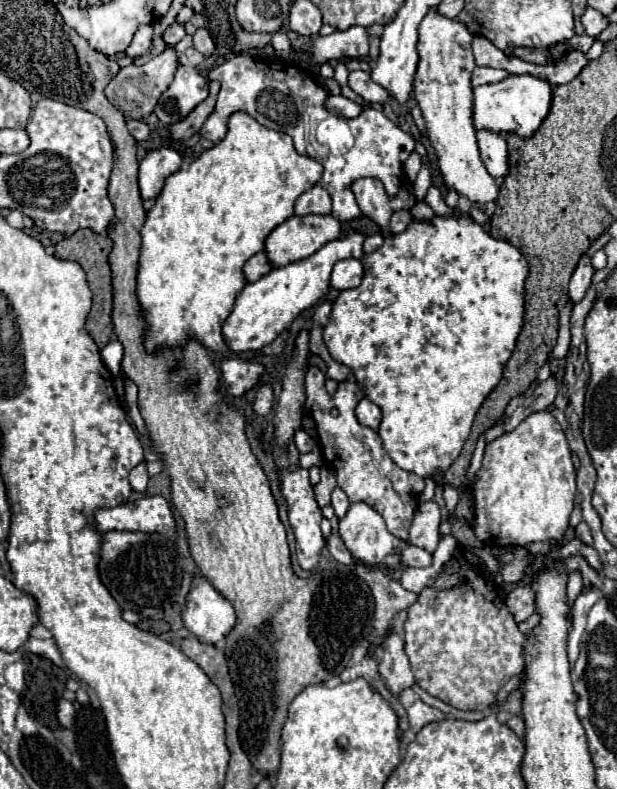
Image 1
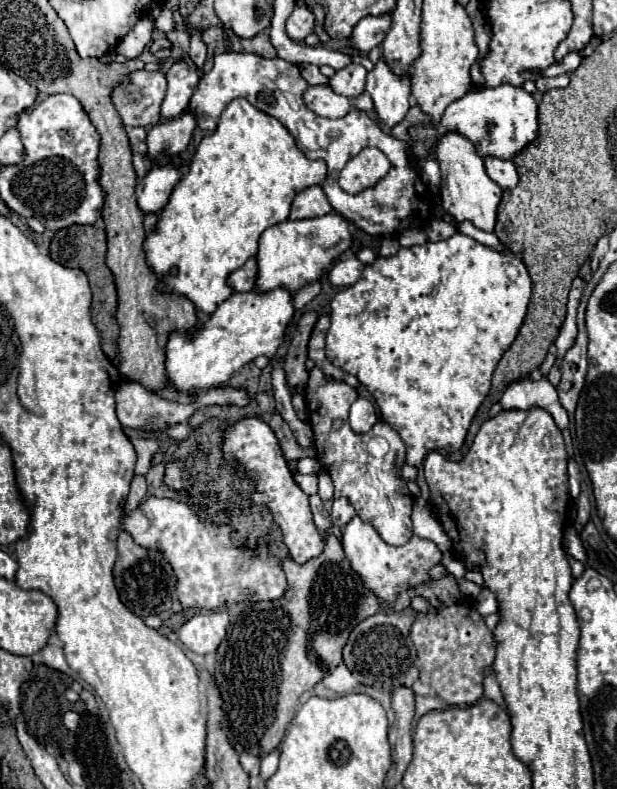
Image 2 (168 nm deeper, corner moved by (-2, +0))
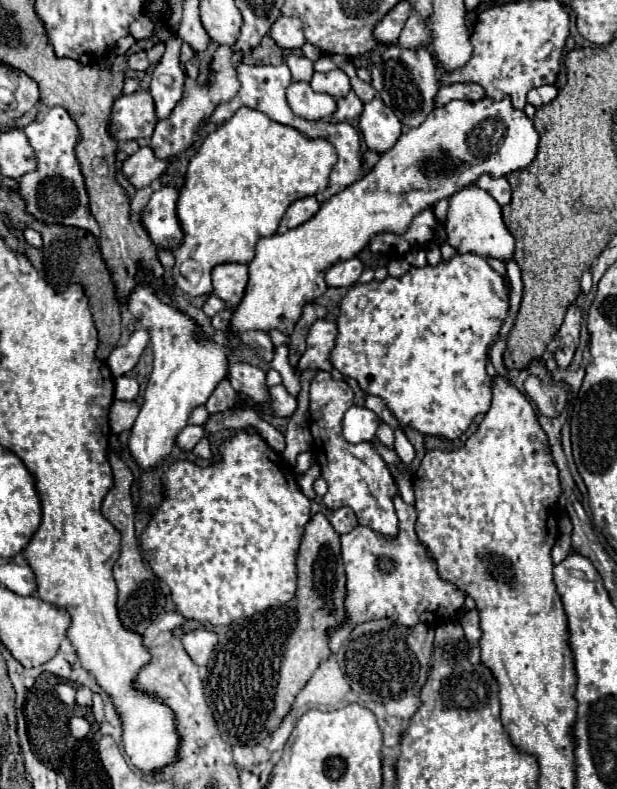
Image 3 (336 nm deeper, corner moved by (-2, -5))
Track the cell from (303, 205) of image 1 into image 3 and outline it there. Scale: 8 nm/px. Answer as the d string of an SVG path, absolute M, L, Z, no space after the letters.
M307 196L307 198L295 200L295 202L287 208L287 212L285 212L285 216L283 216L283 220L281 220L277 232L283 234L283 232L287 232L287 228L289 228L289 230L291 230L291 228L297 228L299 224L303 224L303 222L307 222L311 216L315 216L317 210L319 210L319 202L317 202L315 196Z

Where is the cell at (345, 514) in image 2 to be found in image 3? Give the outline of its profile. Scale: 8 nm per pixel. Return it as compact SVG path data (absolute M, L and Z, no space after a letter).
M339 508L339 510L331 512L329 522L337 534L347 534L357 526L357 518L355 518L355 512L351 508Z

